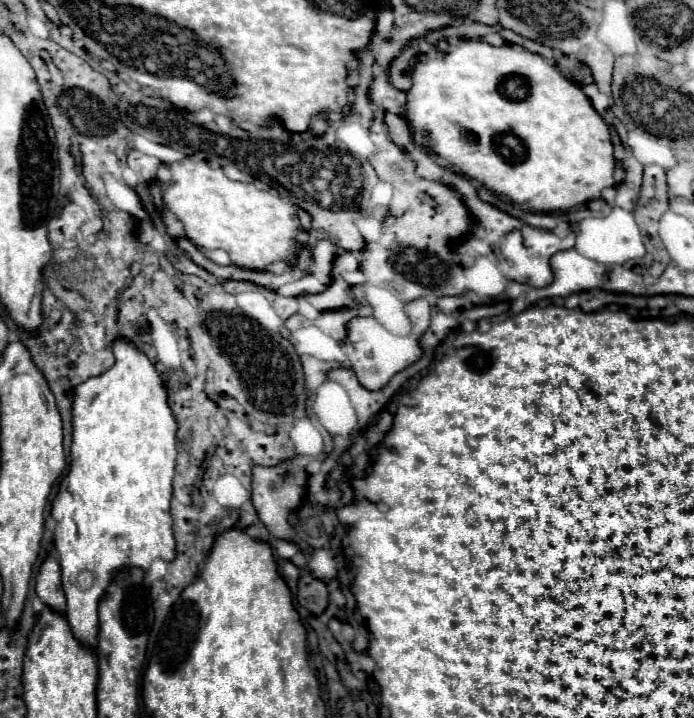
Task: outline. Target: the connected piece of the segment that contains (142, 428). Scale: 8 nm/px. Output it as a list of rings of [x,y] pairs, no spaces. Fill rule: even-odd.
[[[116,338],[112,350],[114,350],[114,356],[116,356],[114,366],[110,370],[106,370],[104,374],[88,378],[86,382],[78,384],[74,388],[74,402],[72,402],[74,436],[72,436],[72,448],[70,448],[70,458],[72,460],[70,460],[68,474],[60,482],[60,490],[58,490],[56,498],[52,500],[52,518],[56,520],[54,546],[58,550],[60,568],[62,568],[62,586],[64,586],[64,594],[66,594],[66,600],[68,600],[66,618],[68,618],[76,638],[90,648],[96,646],[98,600],[104,596],[104,590],[106,590],[108,582],[112,580],[112,572],[122,568],[122,566],[148,568],[150,562],[158,556],[164,558],[164,560],[172,560],[176,556],[176,550],[174,550],[176,542],[174,542],[174,536],[172,536],[172,518],[170,518],[170,498],[172,498],[172,478],[174,478],[174,466],[176,466],[176,430],[178,430],[178,422],[176,422],[176,418],[172,414],[172,408],[168,404],[168,392],[166,392],[164,380],[158,374],[158,370],[154,368],[154,364],[148,360],[148,356],[138,346],[134,346],[128,338]]]

